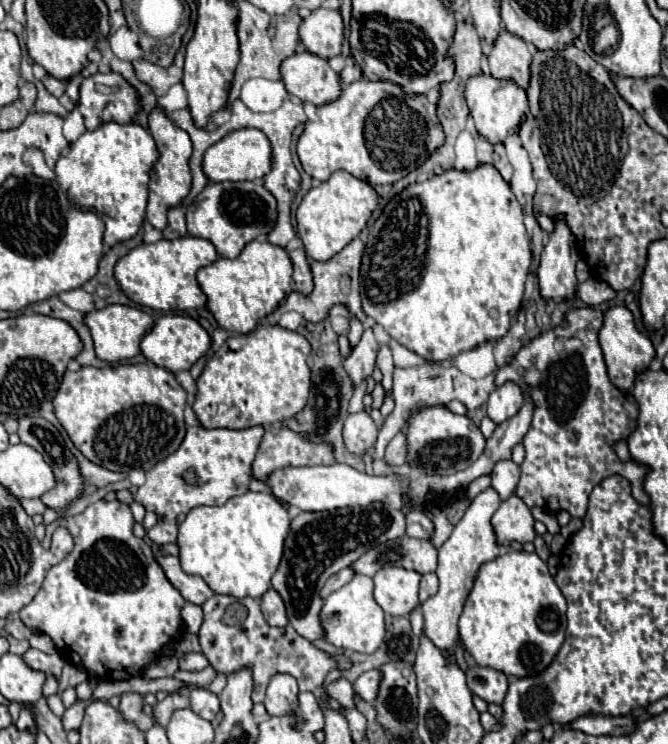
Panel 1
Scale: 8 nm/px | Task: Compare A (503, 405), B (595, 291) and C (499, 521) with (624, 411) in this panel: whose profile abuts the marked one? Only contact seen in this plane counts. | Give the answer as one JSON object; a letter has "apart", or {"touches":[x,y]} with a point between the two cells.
{"A":{"touches":[514,383]},"B":{"touches":[593,306]},"C":{"touches":[522,500]}}

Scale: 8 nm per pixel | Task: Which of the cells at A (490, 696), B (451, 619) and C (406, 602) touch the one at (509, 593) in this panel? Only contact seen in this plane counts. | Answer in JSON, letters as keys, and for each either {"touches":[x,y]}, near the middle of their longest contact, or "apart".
{"A":{"touches":[492,669]},"B":{"touches":[470,592]},"C":"apart"}

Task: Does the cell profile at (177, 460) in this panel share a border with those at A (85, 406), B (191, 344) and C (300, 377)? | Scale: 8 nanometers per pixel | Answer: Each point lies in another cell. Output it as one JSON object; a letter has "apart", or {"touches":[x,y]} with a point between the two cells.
{"A":{"touches":[171,453]},"B":"apart","C":{"touches":[231,428]}}

